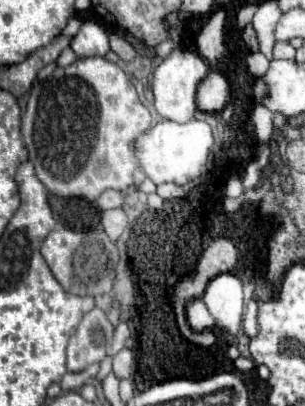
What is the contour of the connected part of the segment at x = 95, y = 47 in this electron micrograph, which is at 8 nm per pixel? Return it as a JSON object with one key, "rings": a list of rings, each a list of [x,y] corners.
{"rings":[[[84,21],[82,27],[78,29],[78,33],[72,37],[70,47],[78,59],[84,59],[90,55],[102,55],[104,57],[110,51],[108,33],[104,31],[102,25],[94,23],[94,21]]]}

